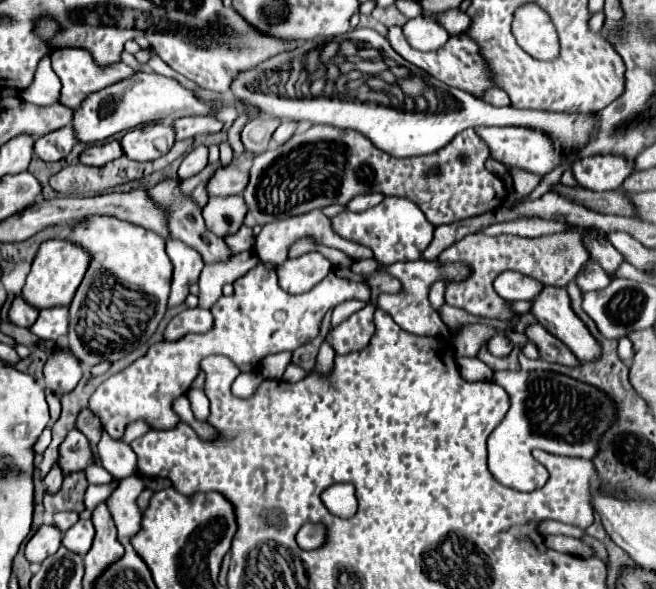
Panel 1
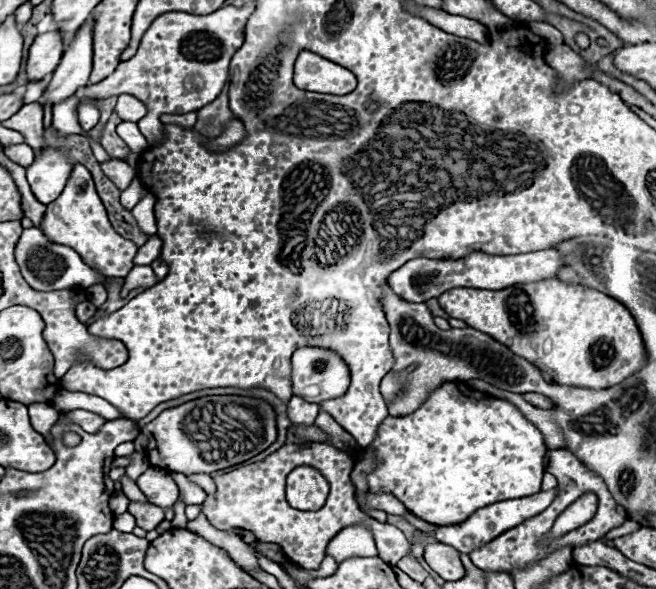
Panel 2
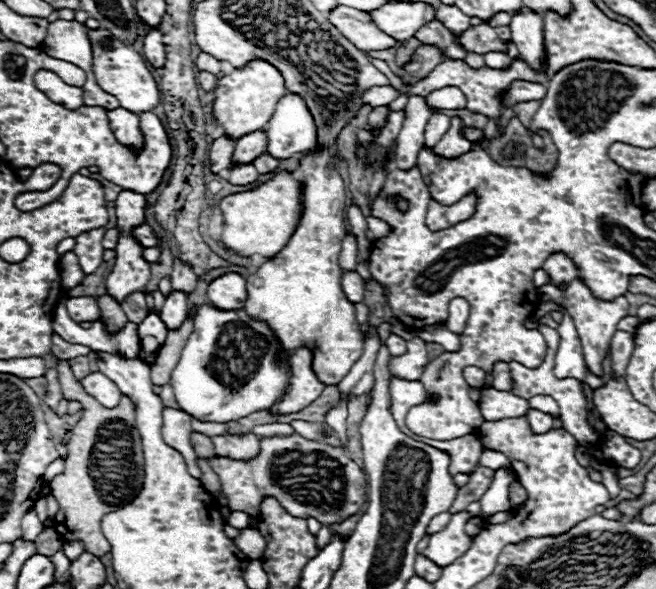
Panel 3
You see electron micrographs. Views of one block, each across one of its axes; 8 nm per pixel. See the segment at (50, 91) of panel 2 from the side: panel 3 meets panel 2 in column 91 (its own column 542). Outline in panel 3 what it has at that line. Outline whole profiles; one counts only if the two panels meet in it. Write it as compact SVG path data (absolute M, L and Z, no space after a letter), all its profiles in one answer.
M522 10L510 20L512 42L516 44L520 58L532 66L532 70L546 70L546 48L544 48L544 24L542 16L532 10Z

